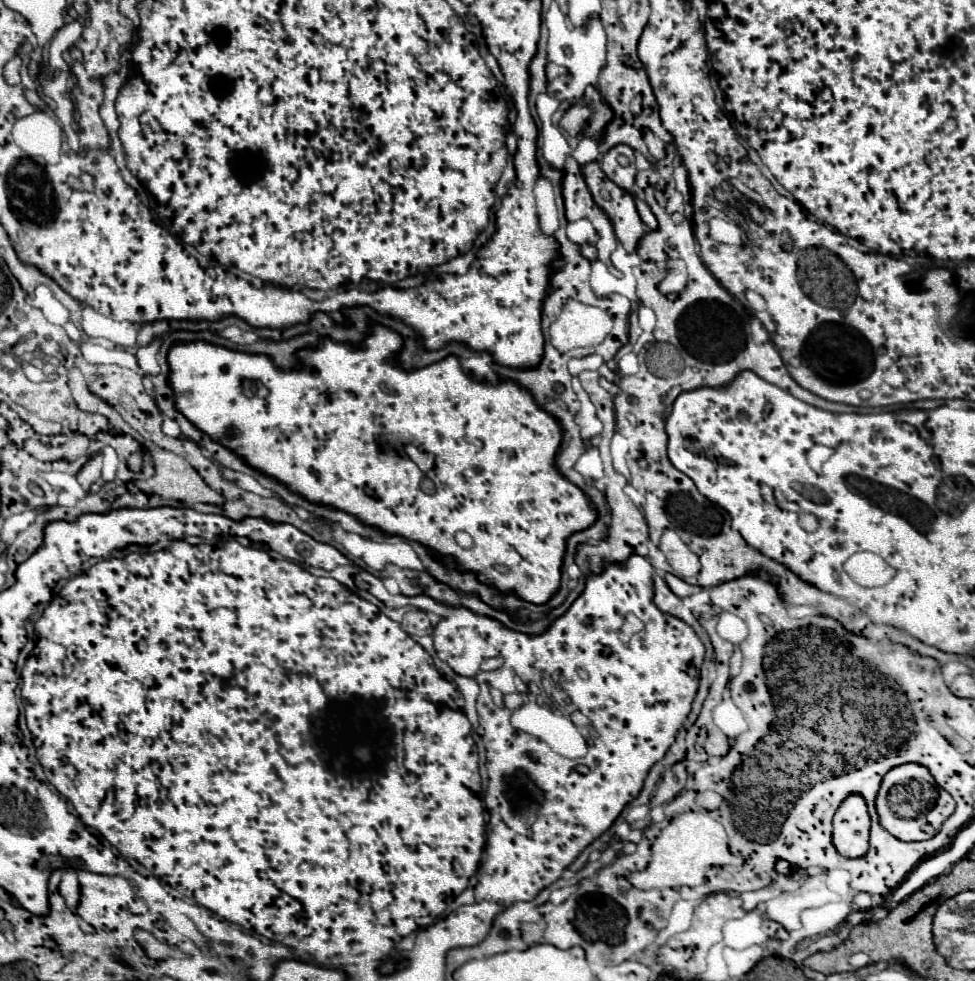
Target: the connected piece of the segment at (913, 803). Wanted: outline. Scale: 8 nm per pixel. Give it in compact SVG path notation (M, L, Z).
M915 763L895 767L883 777L875 805L881 827L901 841L925 841L935 837L943 821L955 811L953 797L935 783L933 775L929 775L925 767Z

